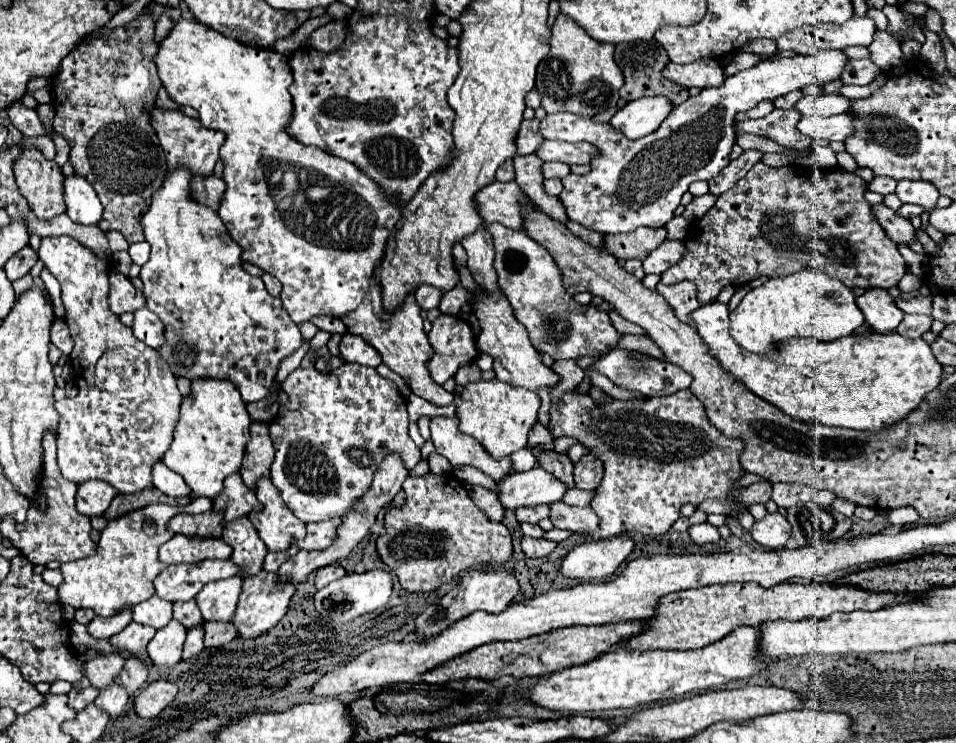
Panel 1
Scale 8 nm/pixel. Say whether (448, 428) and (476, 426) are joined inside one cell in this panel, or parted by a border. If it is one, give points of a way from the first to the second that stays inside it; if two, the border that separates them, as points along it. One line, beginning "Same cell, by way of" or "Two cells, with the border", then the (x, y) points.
Two cells, with the border (456, 417), (459, 420), (459, 429), (464, 434), (472, 436), (481, 445)

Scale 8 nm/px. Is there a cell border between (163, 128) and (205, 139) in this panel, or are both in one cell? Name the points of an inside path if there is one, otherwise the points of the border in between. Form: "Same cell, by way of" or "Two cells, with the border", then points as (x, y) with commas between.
Same cell, by way of (173, 123)

